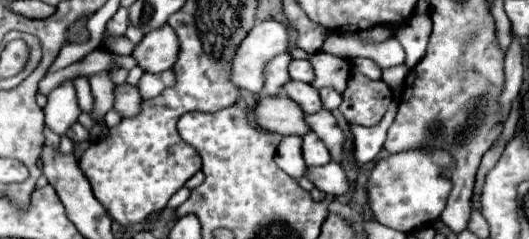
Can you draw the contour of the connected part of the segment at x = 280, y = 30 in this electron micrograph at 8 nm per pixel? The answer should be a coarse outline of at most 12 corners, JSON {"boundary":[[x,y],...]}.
{"boundary":[[258,21],[234,57],[232,81],[260,93],[266,61],[288,51],[288,27]]}

